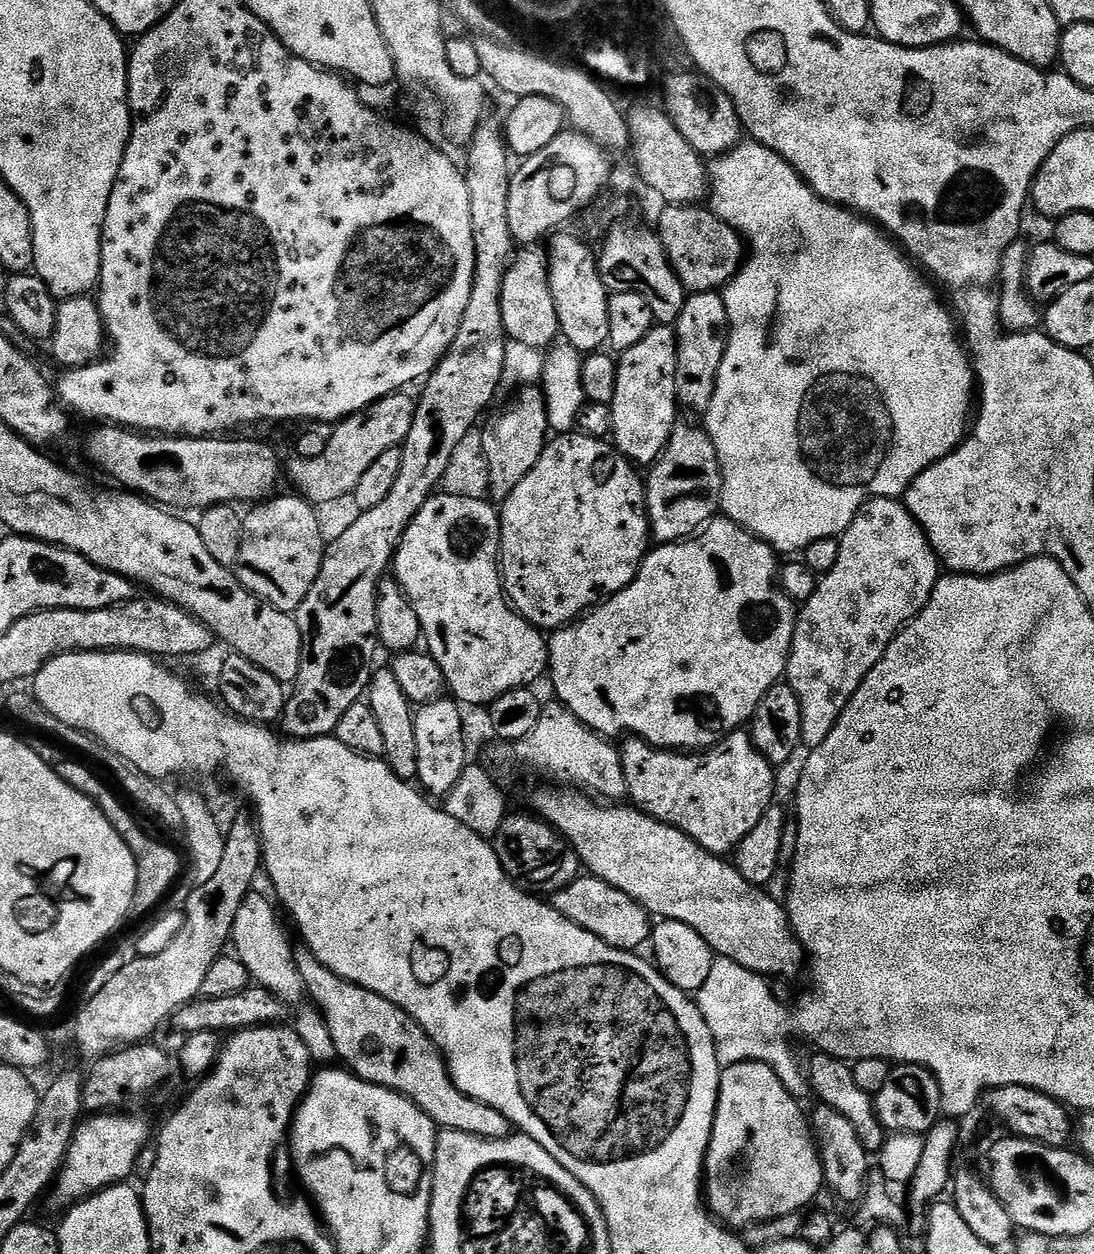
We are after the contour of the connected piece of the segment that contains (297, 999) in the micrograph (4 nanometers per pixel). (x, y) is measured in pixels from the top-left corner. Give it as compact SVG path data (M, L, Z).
M259 890L249 892L238 910L238 918L234 918L231 951L240 959L242 966L246 966L249 981L253 985L270 990L274 998L284 1003L285 1009L296 1008L294 1027L298 1038L302 1038L302 1046L310 1050L312 1061L320 1066L331 1065L337 1059L334 1038L330 1038L330 1030L320 1009L306 1002L308 991L302 982L302 974L298 974L294 944L288 941L288 936L284 933L279 918L276 917L277 905L269 900Z

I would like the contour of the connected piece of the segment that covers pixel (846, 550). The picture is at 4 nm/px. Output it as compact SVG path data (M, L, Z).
M876 496L866 501L839 541L838 563L834 570L819 577L814 594L799 609L788 655L786 682L794 694L798 694L802 710L801 745L810 750L826 742L827 735L834 730L842 710L846 710L850 698L854 698L866 674L882 662L882 654L886 654L900 629L930 602L930 594L934 594L934 586L942 575L940 560L922 526L903 502L890 496Z

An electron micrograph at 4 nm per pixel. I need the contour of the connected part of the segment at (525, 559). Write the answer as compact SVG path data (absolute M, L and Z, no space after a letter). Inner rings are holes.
M573 430L567 435L557 435L549 439L548 445L542 450L542 458L534 462L534 470L518 482L514 494L502 502L500 513L500 575L504 591L512 605L520 615L524 616L536 628L555 630L565 628L581 615L600 603L601 600L622 591L638 574L641 562L650 551L650 529L648 527L648 499L644 496L645 481L638 473L637 465L628 460L607 439L589 436L579 430Z

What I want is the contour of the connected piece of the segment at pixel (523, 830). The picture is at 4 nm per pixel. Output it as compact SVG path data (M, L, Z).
M515 812L504 817L502 826L498 826L498 834L490 840L504 873L519 887L533 894L551 894L570 886L570 882L582 874L580 859L570 842L539 815Z

